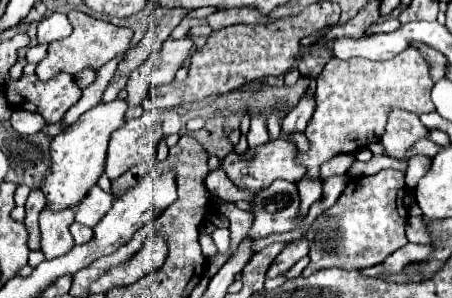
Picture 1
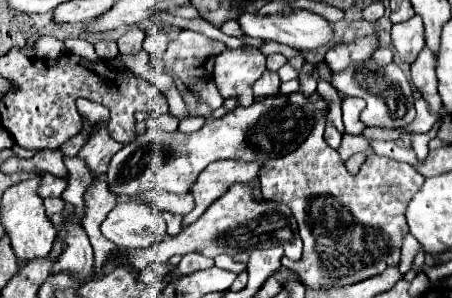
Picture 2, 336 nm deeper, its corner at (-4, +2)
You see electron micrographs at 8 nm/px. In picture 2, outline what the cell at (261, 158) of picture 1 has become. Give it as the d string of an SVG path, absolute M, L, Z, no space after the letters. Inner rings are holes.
M222 160L212 162L208 168L202 170L202 174L194 182L194 210L182 218L182 228L192 224L198 216L204 214L204 210L220 198L234 182L254 182L258 178L260 164L258 162L234 162L234 160Z

